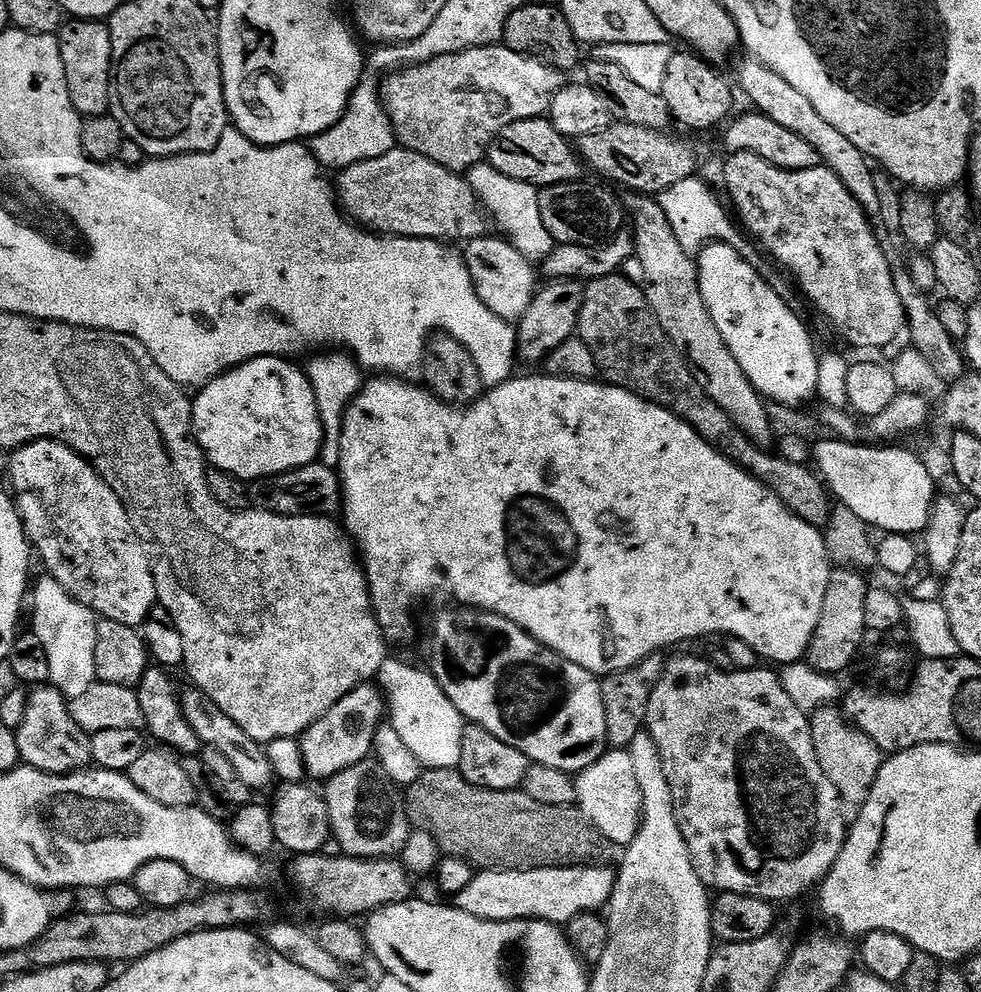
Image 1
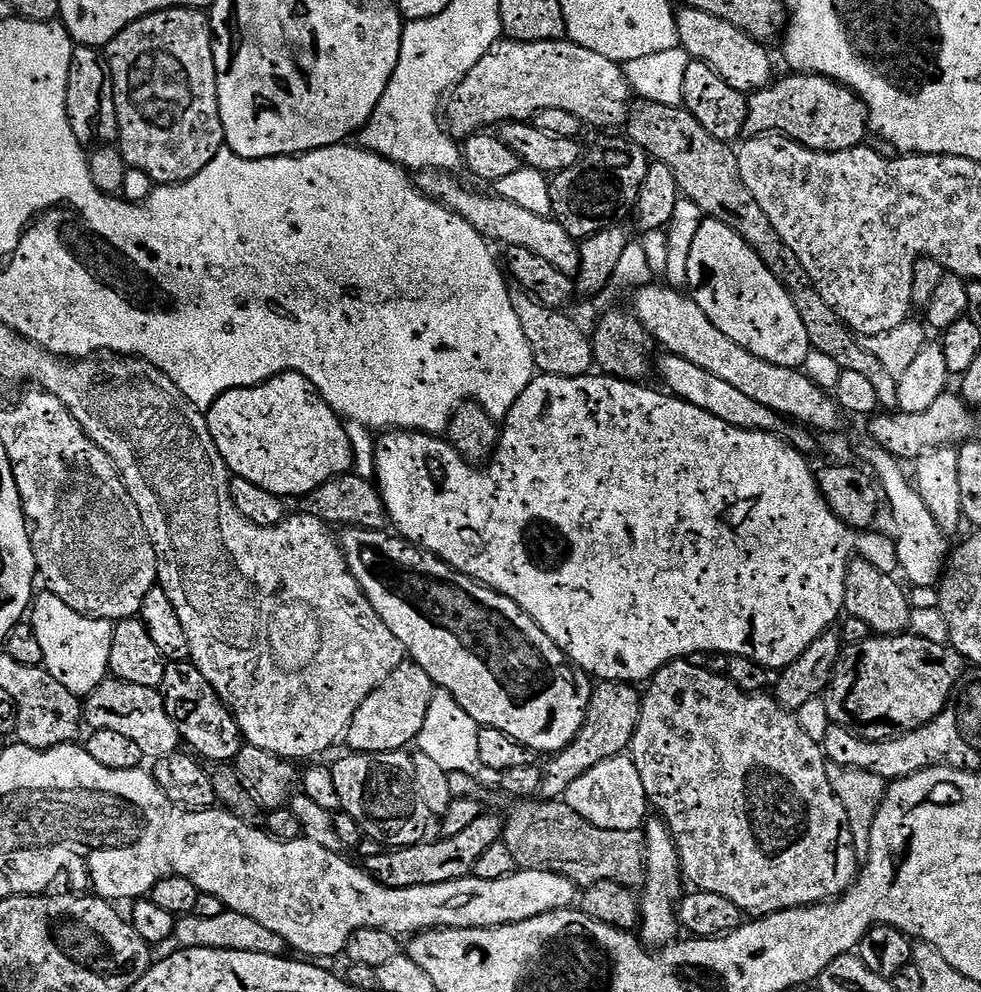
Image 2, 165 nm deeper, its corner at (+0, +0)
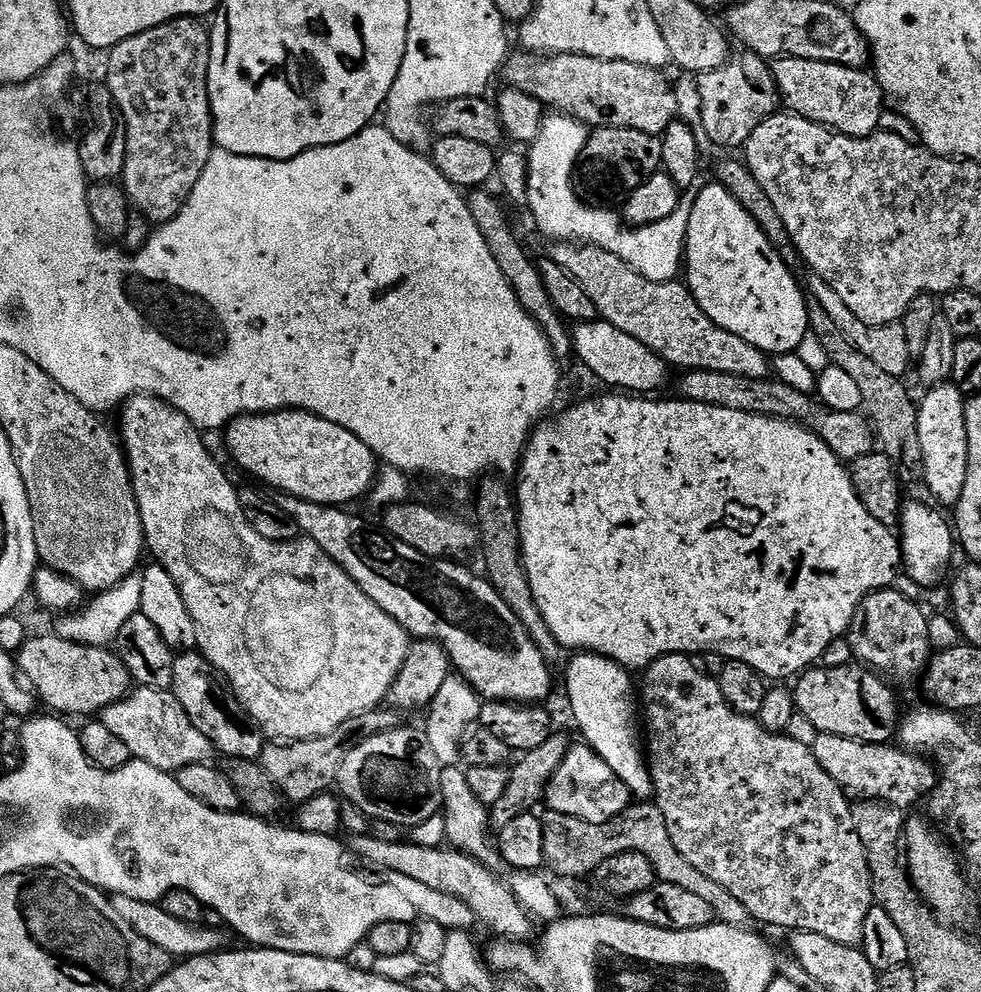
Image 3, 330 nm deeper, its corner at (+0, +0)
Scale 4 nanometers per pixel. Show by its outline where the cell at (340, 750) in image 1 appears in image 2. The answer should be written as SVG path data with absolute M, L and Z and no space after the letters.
M405 662L398 665L388 677L364 699L362 706L354 714L346 733L349 749L352 752L399 752L407 749L408 743L415 741L422 730L422 722L426 722L428 702L432 698L434 685L422 666Z

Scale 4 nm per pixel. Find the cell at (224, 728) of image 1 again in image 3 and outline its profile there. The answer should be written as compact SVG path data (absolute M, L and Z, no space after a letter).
M360 834L353 840L356 840L352 844L353 850L361 852L366 859L381 864L379 867L383 871L397 872L428 886L432 891L461 900L473 912L475 919L480 924L484 923L496 938L503 938L508 942L524 942L529 939L533 921L516 901L516 895L501 877L500 880L496 877L497 873L493 869L485 868L472 856L465 856L455 850L444 852L443 847L423 848L411 842L378 841L371 834Z

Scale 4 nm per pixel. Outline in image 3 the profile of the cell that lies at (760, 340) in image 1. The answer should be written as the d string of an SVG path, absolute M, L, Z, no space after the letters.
M713 182L713 184L706 185L704 189L702 188L703 187L695 193L697 196L696 201L692 204L692 212L689 211L687 213L688 229L686 230L686 242L684 243L683 263L686 265L686 276L688 272L688 280L686 279L688 291L692 293L692 297L696 299L698 306L708 315L710 320L714 321L722 330L726 330L730 334L736 334L738 338L742 338L742 342L746 342L751 348L756 348L759 352L765 353L772 358L775 358L775 356L784 358L789 354L795 353L800 343L803 342L805 336L809 335L810 332L808 326L809 301L806 299L806 292L802 287L801 281L799 284L799 282L792 277L795 276L793 269L784 263L784 259L782 259L779 252L777 252L773 244L768 241L768 235L760 229L760 223L732 197L731 192L729 192L723 184Z

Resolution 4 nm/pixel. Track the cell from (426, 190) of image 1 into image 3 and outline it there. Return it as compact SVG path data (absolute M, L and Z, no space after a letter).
M560 242L553 248L556 249L550 252L550 259L565 268L579 282L582 290L590 294L597 317L604 324L622 330L622 334L637 339L673 369L734 374L751 380L769 379L769 357L710 320L683 283L654 284L599 246Z

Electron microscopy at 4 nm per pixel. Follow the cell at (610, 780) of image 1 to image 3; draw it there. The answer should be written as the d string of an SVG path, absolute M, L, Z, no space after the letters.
M583 742L573 743L568 757L558 766L554 778L550 778L544 791L543 803L548 812L557 812L563 816L573 816L591 824L611 824L619 821L628 808L630 793L620 779L598 758L593 748Z

